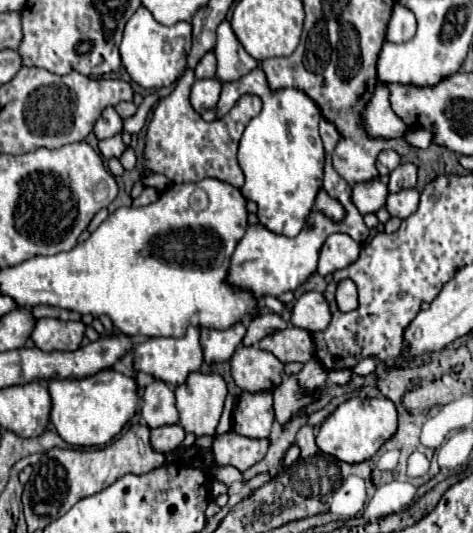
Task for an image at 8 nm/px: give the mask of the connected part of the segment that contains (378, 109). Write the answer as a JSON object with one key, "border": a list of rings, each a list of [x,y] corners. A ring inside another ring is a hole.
{"border":[[[382,81],[376,85],[376,91],[364,109],[362,119],[372,137],[400,137],[408,131],[408,125],[396,117],[388,101],[388,85]]]}

